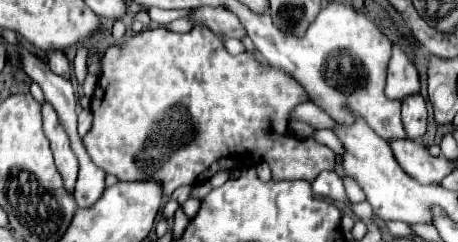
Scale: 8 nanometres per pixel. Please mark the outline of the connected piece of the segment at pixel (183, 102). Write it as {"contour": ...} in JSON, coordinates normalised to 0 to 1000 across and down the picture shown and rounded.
{"contour":[[[434,103],[434,112],[421,112],[408,136],[382,136],[382,128],[369,128],[360,112],[338,112],[338,120],[321,120],[321,128],[303,136],[303,145],[286,145],[282,169],[273,178],[273,194],[251,186],[251,194],[234,202],[234,219],[225,236],[225,302],[221,302],[212,368],[207,368],[207,384],[199,401],[203,525],[181,566],[181,591],[186,591],[190,632],[199,640],[199,657],[203,657],[203,674],[212,690],[221,690],[234,715],[251,723],[260,748],[352,748],[356,756],[352,764],[356,806],[365,806],[365,814],[395,764],[426,764],[426,756],[461,740],[461,723],[469,723],[478,698],[491,698],[491,707],[535,698],[535,690],[544,690],[548,674],[561,674],[561,665],[579,665],[587,682],[596,748],[662,740],[662,748],[683,756],[683,740],[692,740],[692,723],[701,707],[727,707],[736,657],[731,657],[731,632],[718,607],[710,607],[701,591],[688,591],[683,566],[653,574],[653,566],[631,550],[631,525],[627,525],[631,517],[631,475],[662,417],[670,417],[666,368],[627,293],[574,269],[539,211],[531,211],[522,227],[500,227],[491,211],[487,178],[452,112]]]}

